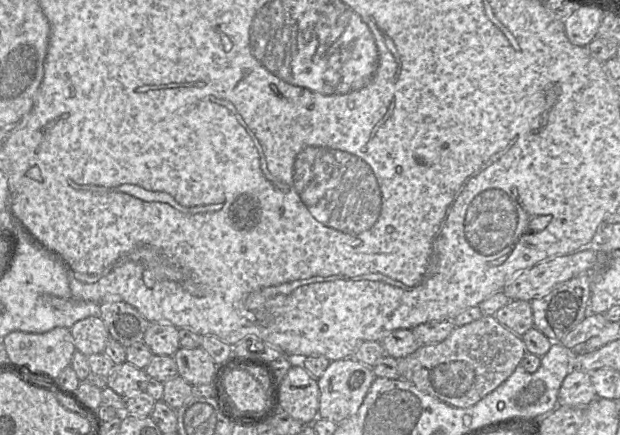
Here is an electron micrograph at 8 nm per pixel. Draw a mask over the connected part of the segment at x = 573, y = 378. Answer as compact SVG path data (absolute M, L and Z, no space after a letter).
M572 369L560 387L558 406L586 408L596 398L590 373Z

